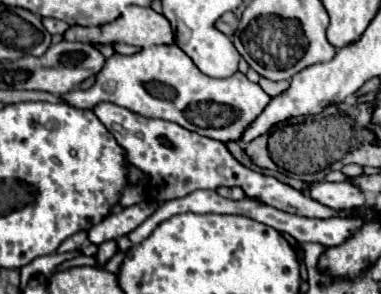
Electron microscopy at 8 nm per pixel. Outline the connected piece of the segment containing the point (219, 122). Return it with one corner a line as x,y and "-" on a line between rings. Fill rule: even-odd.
152,46
130,56
112,54
96,74
96,84
92,88
72,90
64,100
76,108
94,108
98,102
112,102
140,116
170,120
196,134
230,142
240,140
244,128
268,106
270,96
240,72
216,80
204,76
178,46
-
106,82
114,82
114,88
102,88

